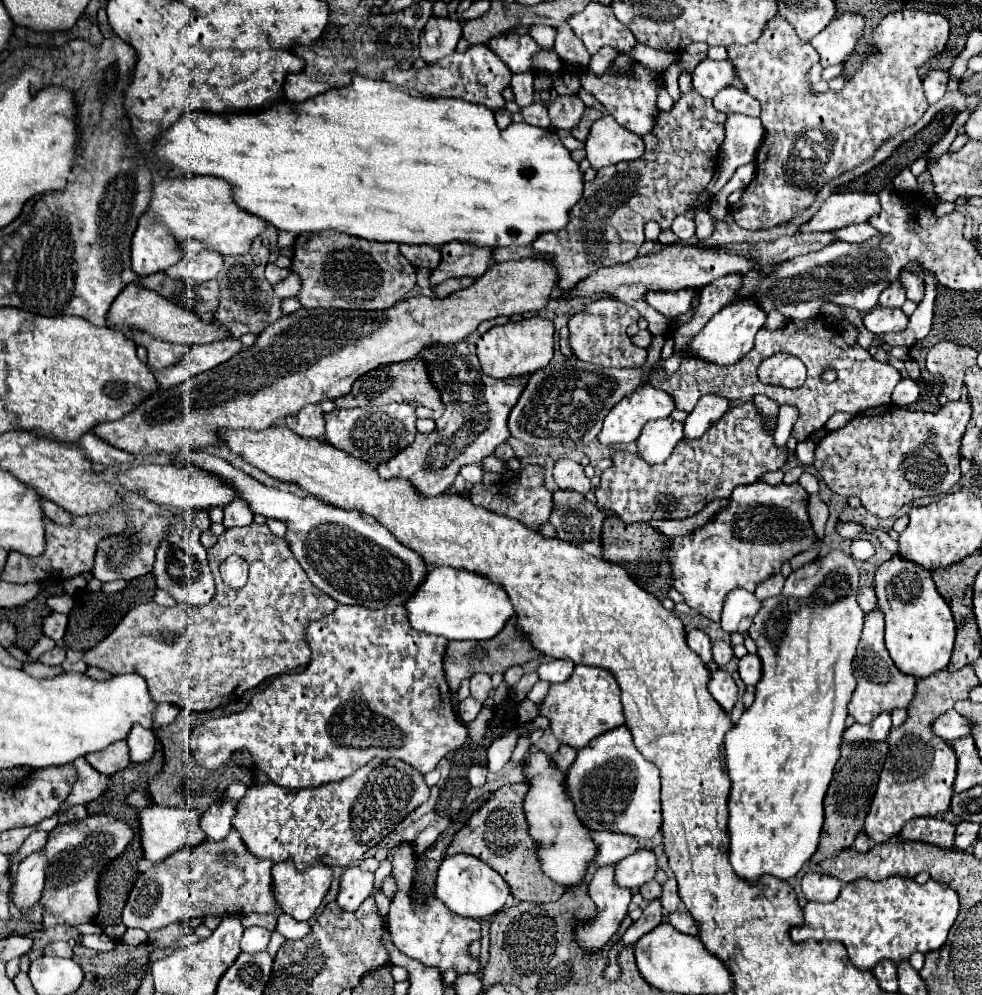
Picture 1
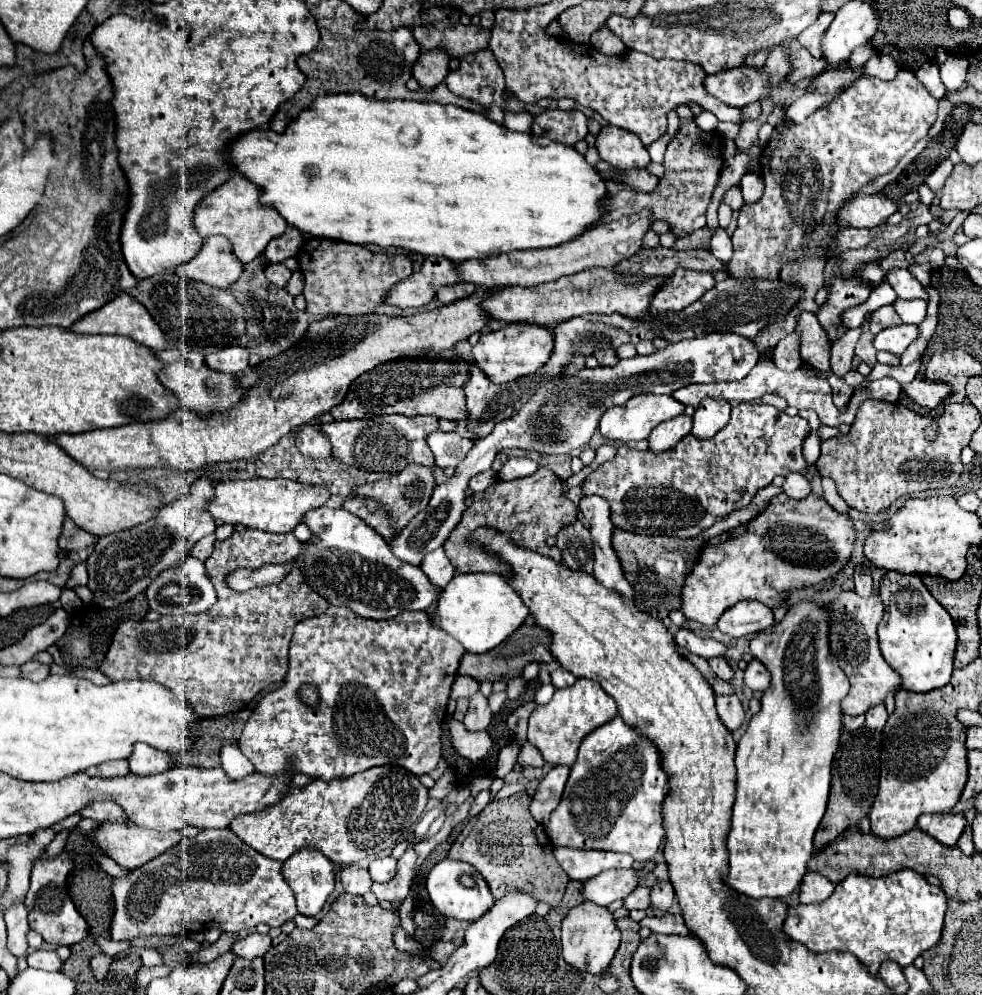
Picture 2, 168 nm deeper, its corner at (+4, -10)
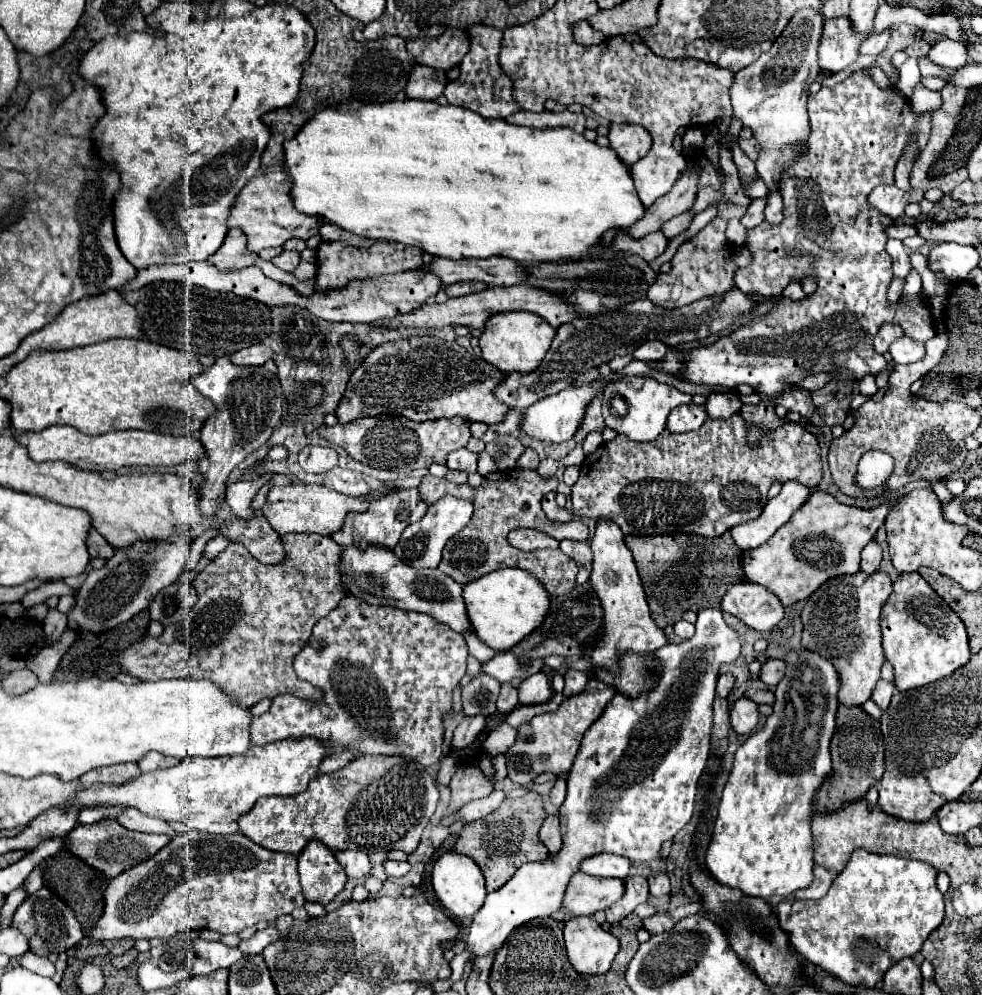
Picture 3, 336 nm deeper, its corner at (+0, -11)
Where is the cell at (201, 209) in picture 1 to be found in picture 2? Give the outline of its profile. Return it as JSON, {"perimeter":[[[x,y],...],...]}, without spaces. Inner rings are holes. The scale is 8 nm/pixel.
{"perimeter":[[[235,176],[235,178],[227,180],[223,186],[213,190],[209,196],[205,196],[197,204],[197,210],[195,210],[197,232],[203,238],[223,234],[231,240],[233,252],[243,264],[255,260],[265,250],[265,246],[273,238],[279,238],[289,226],[289,224],[285,224],[281,214],[277,214],[277,210],[273,210],[271,206],[261,206],[259,198],[261,198],[261,188],[251,186],[251,182],[247,178]]]}

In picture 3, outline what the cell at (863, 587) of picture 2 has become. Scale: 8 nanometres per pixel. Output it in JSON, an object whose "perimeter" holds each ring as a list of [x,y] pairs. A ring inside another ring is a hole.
{"perimeter":[[[871,541],[861,553],[861,571],[873,575],[879,571],[879,563],[881,563],[881,547],[875,541]]]}

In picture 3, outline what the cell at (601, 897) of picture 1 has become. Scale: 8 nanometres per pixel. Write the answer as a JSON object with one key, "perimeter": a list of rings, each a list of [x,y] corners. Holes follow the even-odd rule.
{"perimeter":[[[593,917],[565,921],[567,957],[577,973],[605,975],[619,951],[619,939],[605,931]]]}

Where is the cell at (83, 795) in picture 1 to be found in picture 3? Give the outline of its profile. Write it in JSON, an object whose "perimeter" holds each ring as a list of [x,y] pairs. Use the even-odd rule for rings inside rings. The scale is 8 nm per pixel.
{"perimeter":[[[123,809],[117,817],[117,823],[121,823],[123,827],[131,829],[131,831],[141,831],[141,833],[167,833],[171,837],[175,837],[177,833],[169,827],[169,823],[161,821],[161,819],[153,819],[147,815],[141,815],[135,809]]]}

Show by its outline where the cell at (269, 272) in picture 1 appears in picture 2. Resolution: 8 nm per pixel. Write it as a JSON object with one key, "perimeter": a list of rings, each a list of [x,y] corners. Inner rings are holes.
{"perimeter":[[[269,264],[265,268],[265,276],[269,278],[271,284],[285,286],[289,282],[289,278],[291,278],[291,270],[287,266],[283,266],[283,264]]]}

